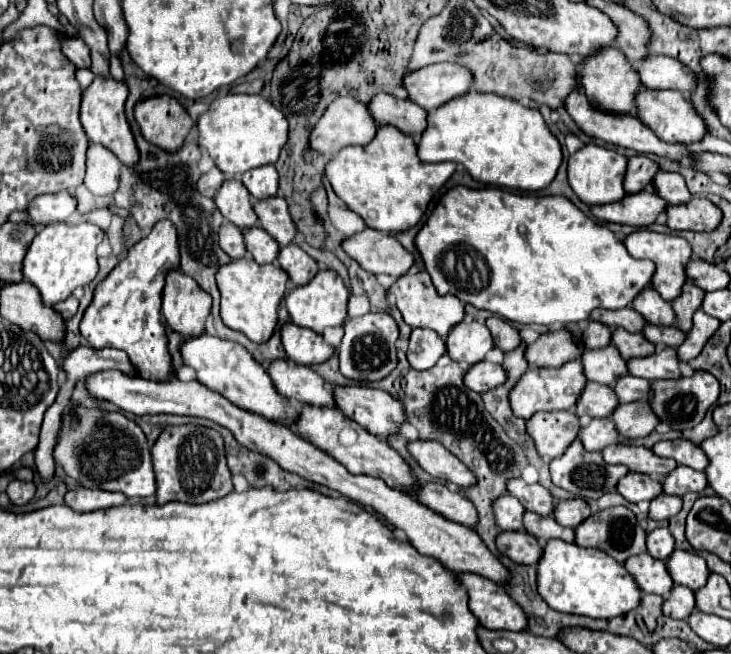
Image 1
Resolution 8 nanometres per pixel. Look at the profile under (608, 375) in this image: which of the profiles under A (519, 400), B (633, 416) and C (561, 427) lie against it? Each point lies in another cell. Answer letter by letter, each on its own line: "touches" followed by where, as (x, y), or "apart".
A: touches (583, 370)
B: apart
C: apart

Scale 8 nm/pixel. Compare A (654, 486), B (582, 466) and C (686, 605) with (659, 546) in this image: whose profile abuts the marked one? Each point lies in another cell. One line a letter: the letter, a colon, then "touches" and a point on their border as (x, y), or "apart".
A: apart
B: apart
C: apart

